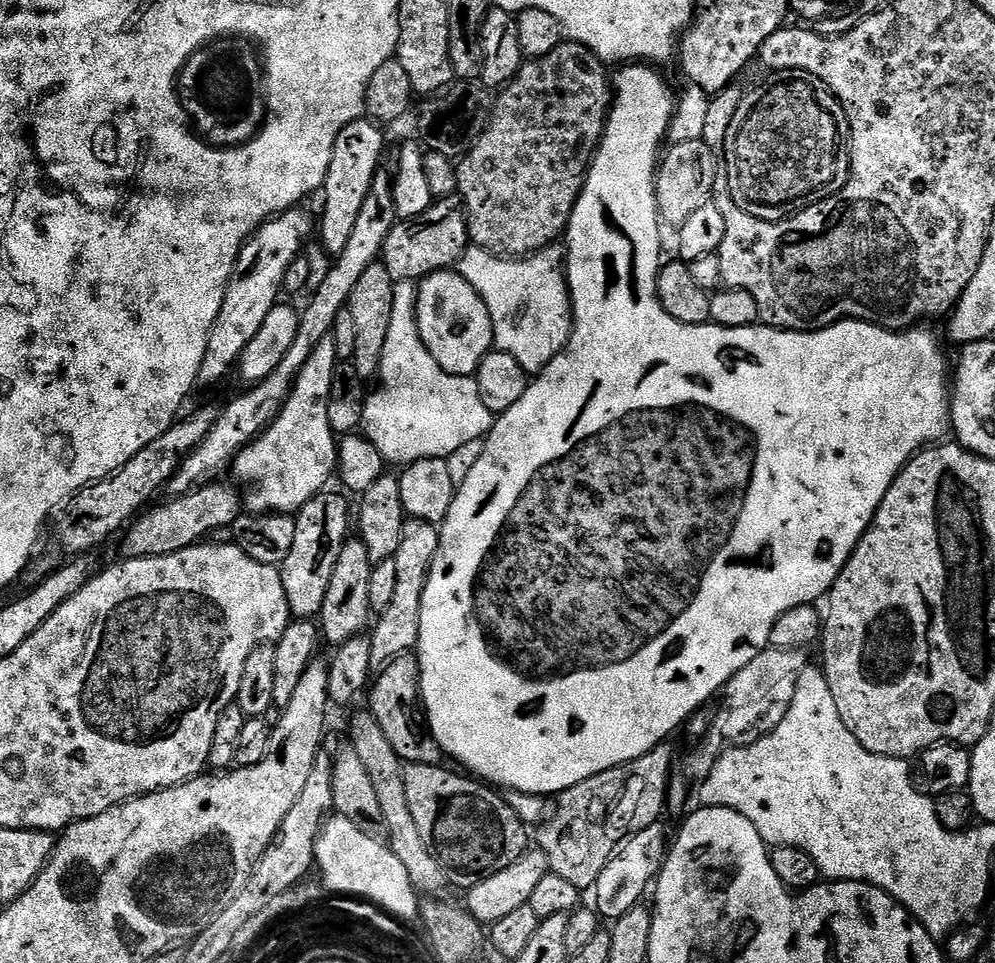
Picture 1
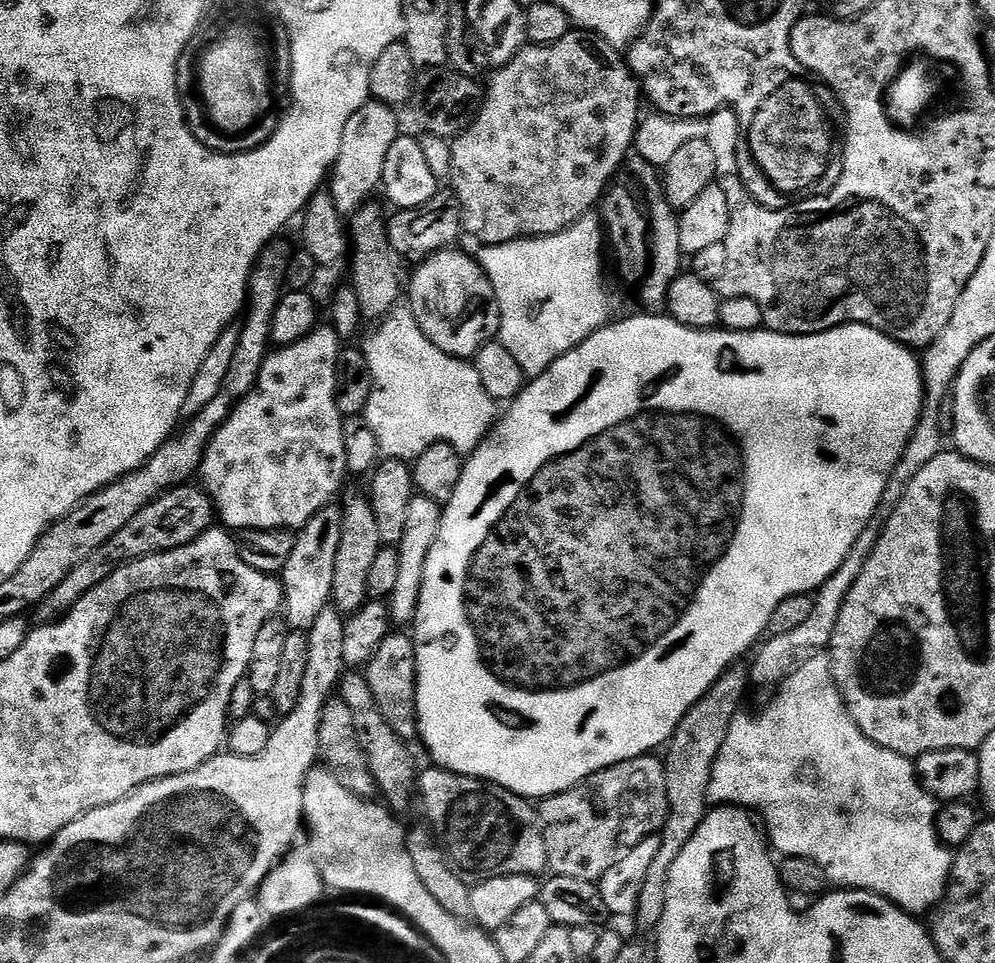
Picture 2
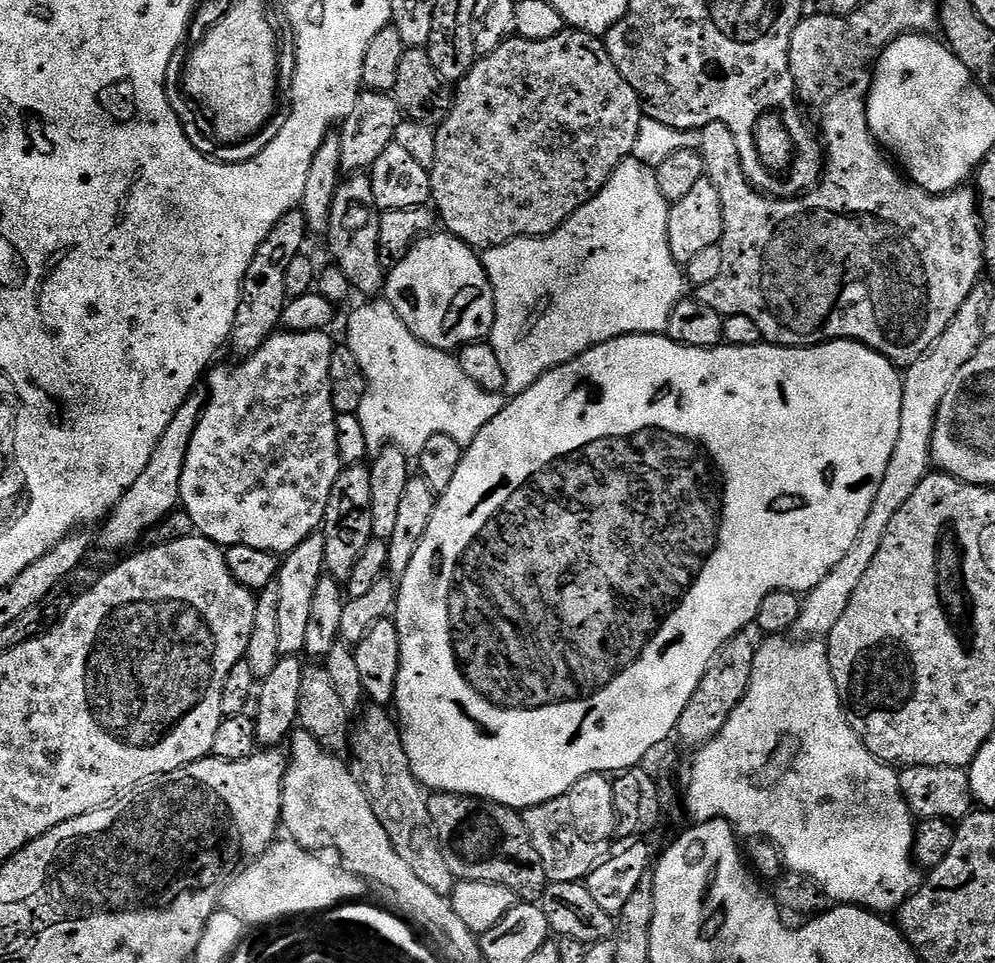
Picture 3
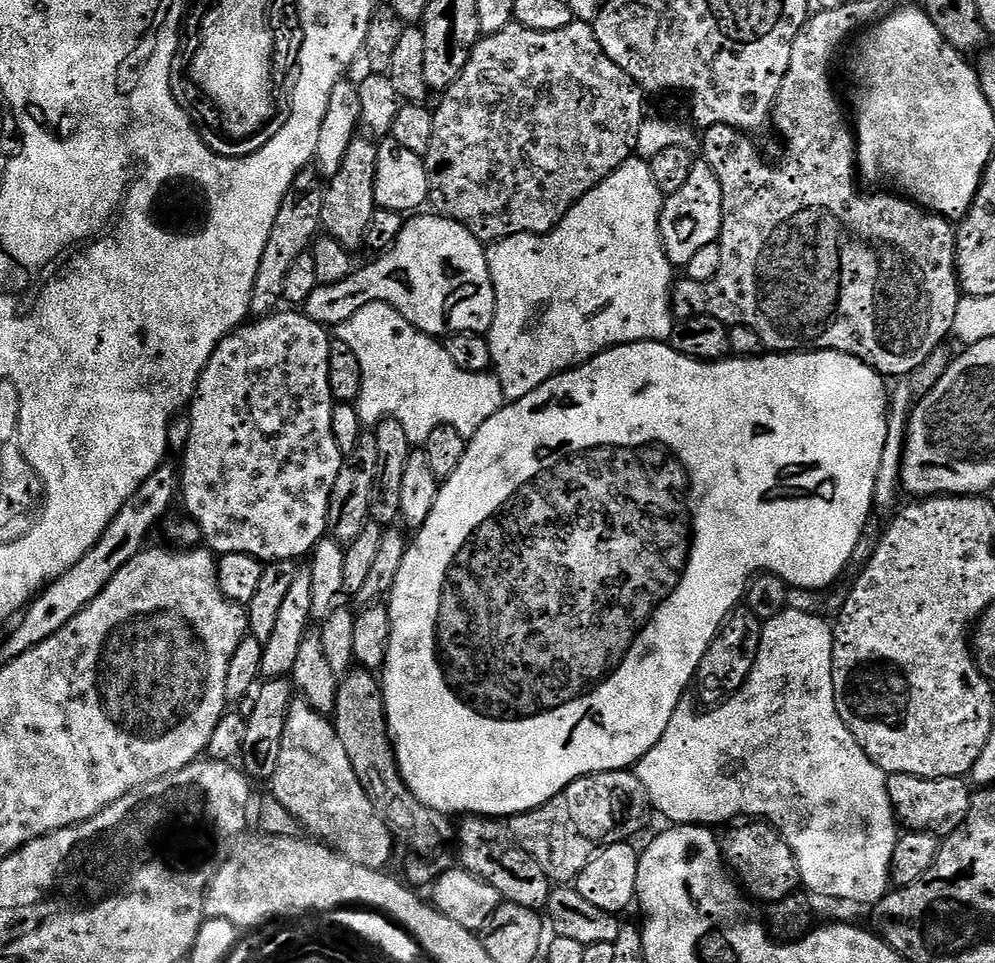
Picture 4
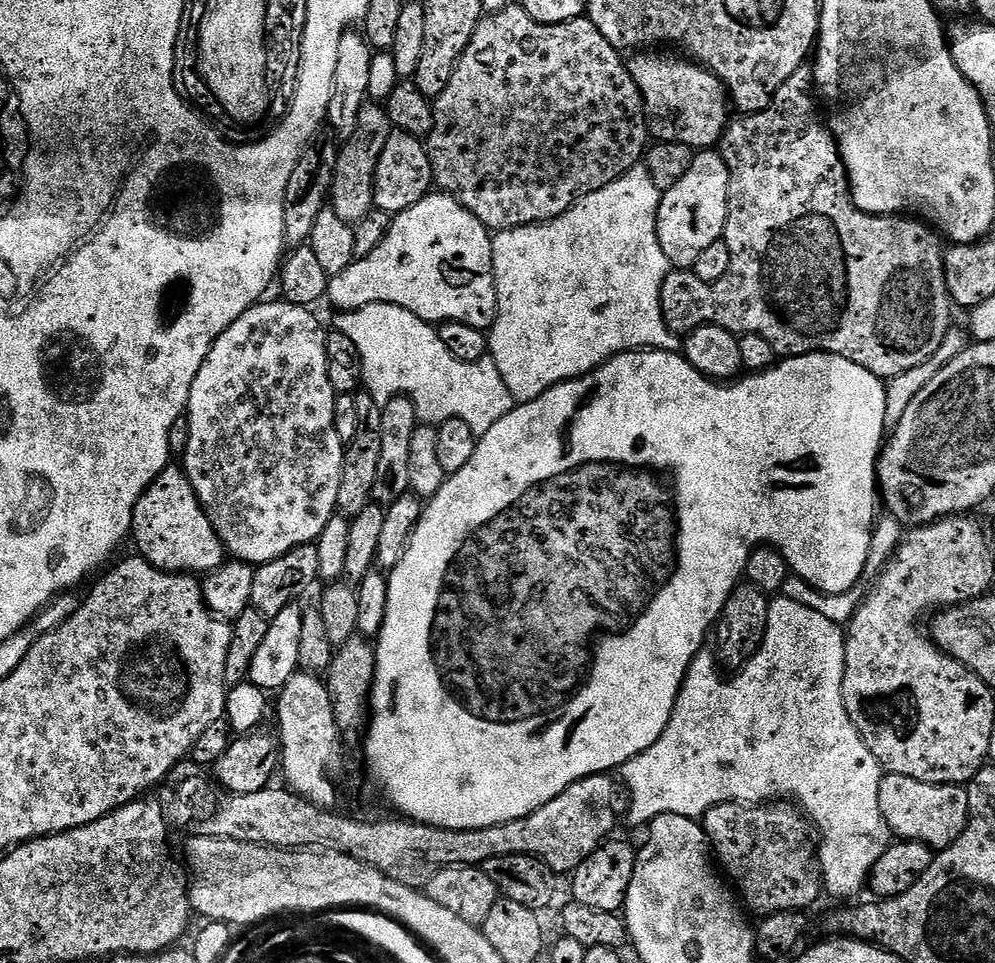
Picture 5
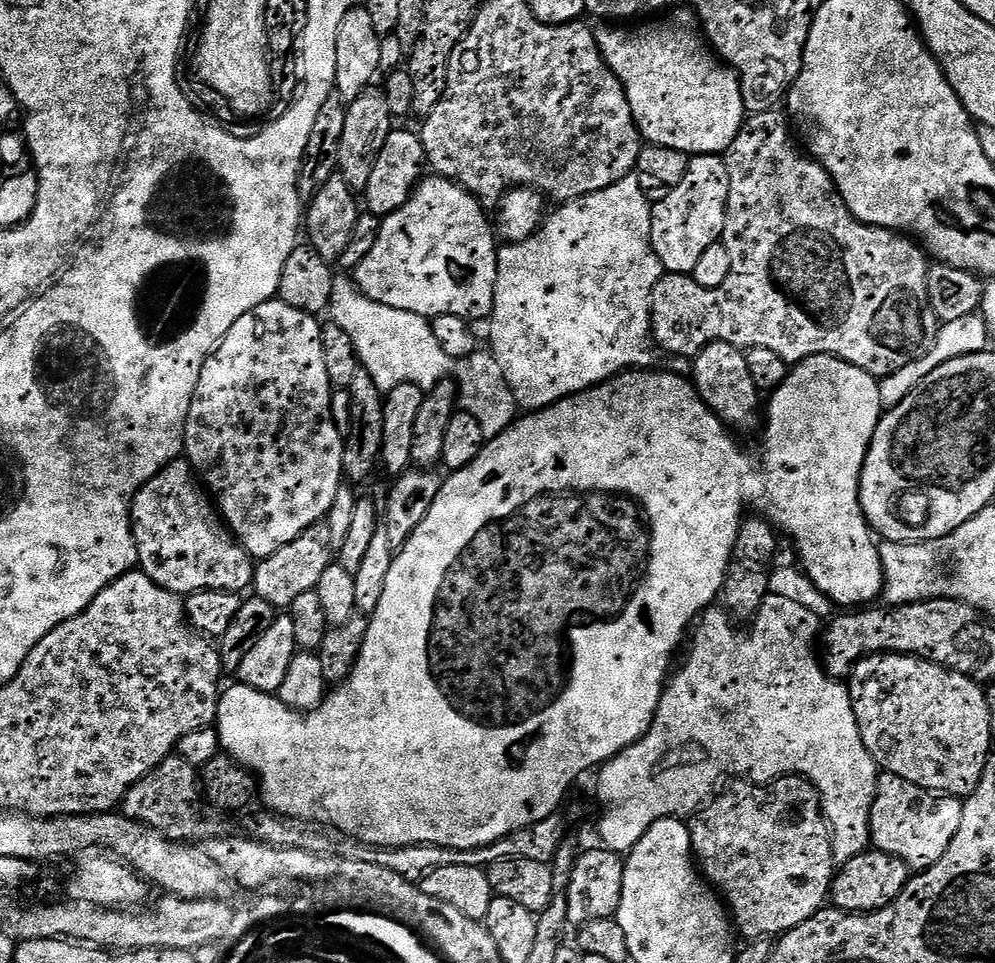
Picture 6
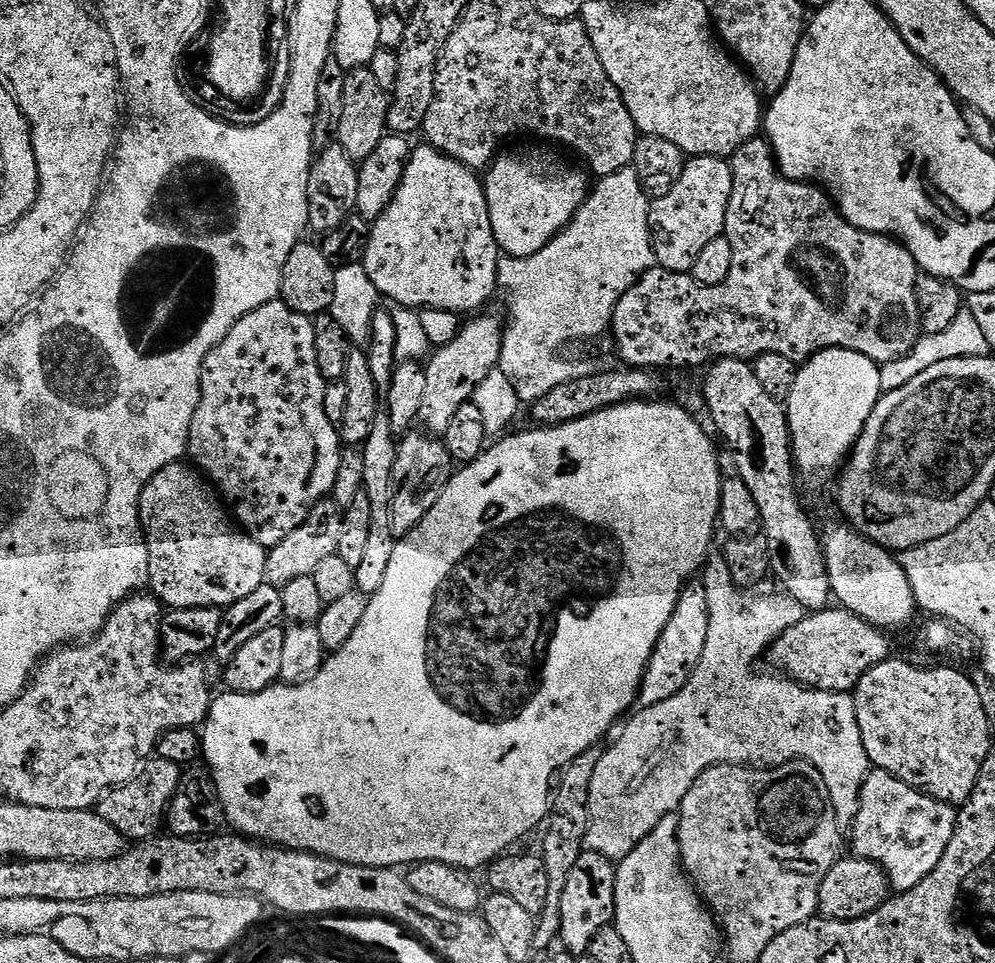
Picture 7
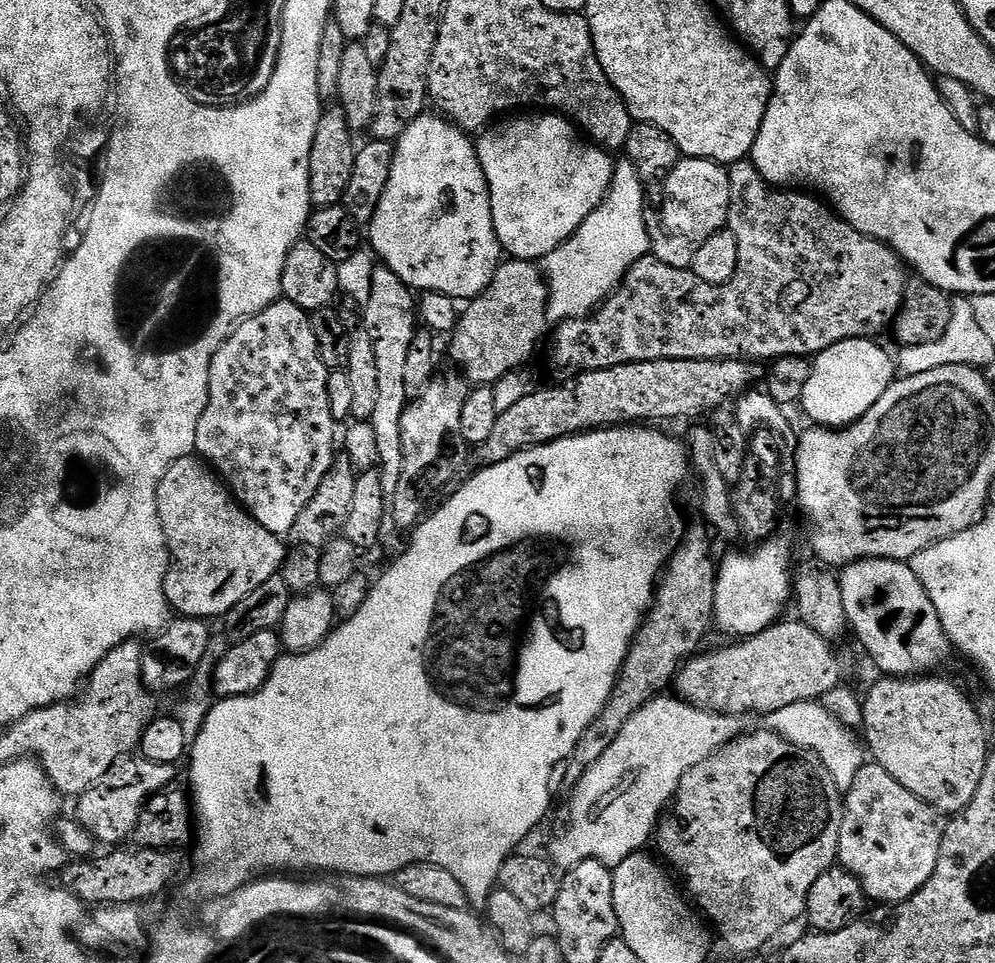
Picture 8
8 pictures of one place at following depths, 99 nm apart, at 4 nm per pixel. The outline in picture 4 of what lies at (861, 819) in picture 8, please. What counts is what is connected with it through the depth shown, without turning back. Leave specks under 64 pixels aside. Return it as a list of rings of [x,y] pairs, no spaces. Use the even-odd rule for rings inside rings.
[[[891,774],[888,776],[888,793],[896,819],[905,829],[914,832],[933,832],[941,838],[949,836],[966,822],[970,810],[973,789],[967,779],[922,778],[914,774]]]

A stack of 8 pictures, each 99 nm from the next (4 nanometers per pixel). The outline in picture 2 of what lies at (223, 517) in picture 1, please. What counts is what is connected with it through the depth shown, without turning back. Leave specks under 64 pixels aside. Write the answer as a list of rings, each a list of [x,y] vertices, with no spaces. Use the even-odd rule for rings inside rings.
[[[177,486],[157,500],[151,500],[142,510],[138,510],[138,514],[134,514],[134,518],[130,518],[130,522],[126,522],[126,526],[122,526],[122,530],[118,530],[118,534],[114,534],[114,538],[102,542],[98,550],[93,550],[83,562],[78,562],[78,566],[74,566],[74,570],[70,570],[70,574],[66,574],[66,578],[36,605],[35,623],[52,624],[61,619],[86,593],[94,590],[94,586],[106,582],[106,578],[110,578],[110,574],[114,574],[119,568],[159,552],[186,546],[209,531],[214,524],[212,503],[203,491],[195,492],[188,487],[192,486]]]

